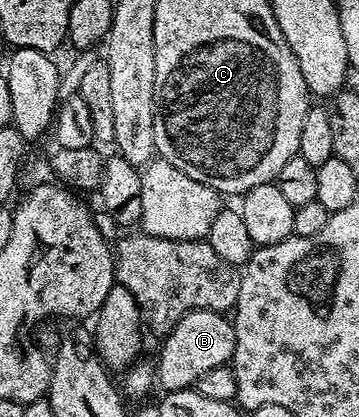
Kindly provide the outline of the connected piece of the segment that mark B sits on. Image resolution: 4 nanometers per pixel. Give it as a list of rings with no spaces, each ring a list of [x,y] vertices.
[[[195,309],[187,313],[163,338],[160,362],[155,362],[154,377],[161,390],[190,389],[206,371],[228,365],[234,355],[234,327],[223,313]]]

